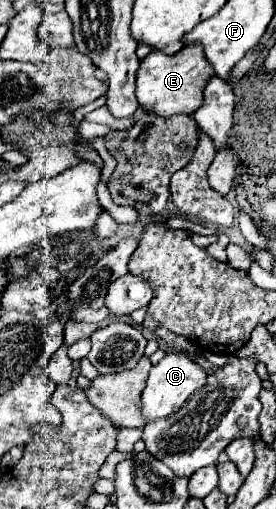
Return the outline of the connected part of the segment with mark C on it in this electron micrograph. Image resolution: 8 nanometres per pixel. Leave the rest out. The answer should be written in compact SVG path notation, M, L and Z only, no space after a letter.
M168 352L152 370L146 382L146 388L142 392L142 414L146 422L164 418L174 414L184 402L186 398L198 390L202 384L206 382L206 372L194 364L186 354L176 354L176 352Z

